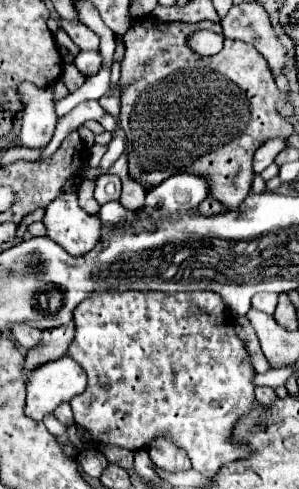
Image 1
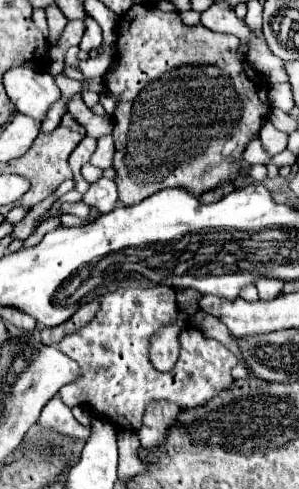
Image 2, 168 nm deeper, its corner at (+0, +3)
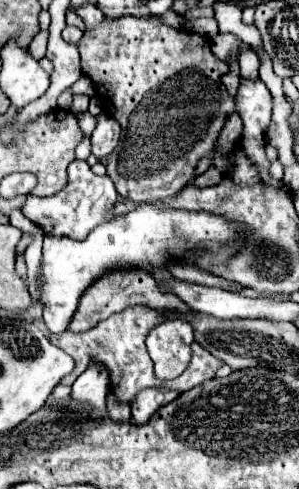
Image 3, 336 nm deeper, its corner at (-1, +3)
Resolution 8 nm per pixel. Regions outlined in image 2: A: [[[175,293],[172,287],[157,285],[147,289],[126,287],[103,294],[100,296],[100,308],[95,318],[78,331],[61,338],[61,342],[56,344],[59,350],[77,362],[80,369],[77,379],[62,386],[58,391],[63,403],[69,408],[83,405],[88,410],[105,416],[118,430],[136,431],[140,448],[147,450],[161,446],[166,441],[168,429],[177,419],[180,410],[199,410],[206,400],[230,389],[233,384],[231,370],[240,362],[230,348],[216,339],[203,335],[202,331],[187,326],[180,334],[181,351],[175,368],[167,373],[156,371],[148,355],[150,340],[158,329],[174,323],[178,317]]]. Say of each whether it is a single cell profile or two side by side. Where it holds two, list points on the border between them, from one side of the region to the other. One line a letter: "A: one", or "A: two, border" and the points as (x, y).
A: two, border (180, 409), (170, 400), (153, 400), (144, 408), (140, 424), (136, 430)

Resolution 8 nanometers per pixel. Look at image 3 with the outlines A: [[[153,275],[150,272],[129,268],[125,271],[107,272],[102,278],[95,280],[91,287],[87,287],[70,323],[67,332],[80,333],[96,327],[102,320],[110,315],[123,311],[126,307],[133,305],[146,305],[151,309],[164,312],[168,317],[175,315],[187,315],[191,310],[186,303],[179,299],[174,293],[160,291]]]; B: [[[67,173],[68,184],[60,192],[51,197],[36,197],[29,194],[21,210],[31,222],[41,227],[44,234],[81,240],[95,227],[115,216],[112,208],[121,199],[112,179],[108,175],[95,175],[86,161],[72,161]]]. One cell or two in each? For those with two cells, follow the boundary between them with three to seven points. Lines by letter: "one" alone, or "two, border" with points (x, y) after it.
A: one
B: one

